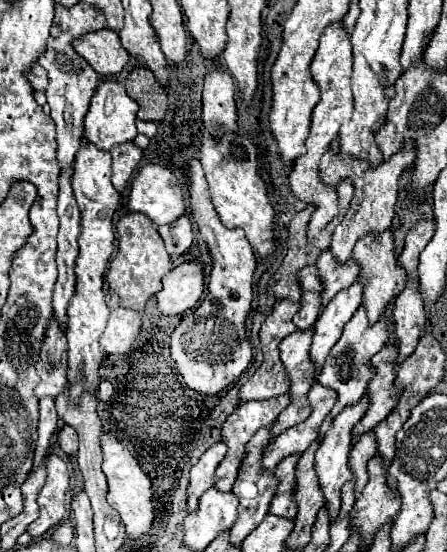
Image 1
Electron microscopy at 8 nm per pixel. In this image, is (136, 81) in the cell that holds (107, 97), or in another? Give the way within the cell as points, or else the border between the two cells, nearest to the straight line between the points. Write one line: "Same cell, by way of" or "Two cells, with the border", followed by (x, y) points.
Two cells, with the border (124, 85), (127, 94), (138, 104), (138, 119)

